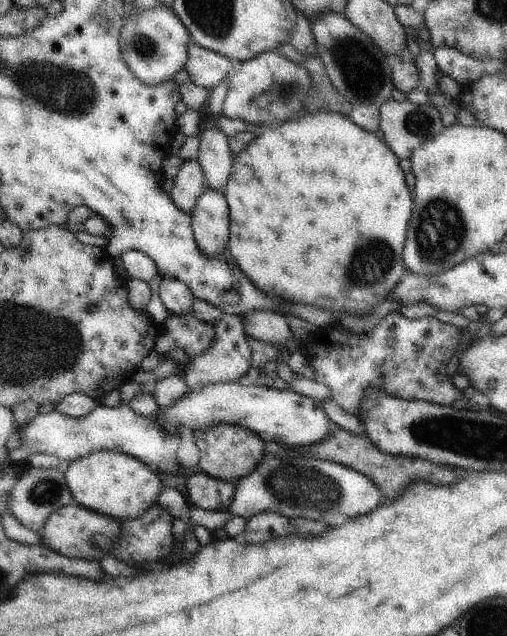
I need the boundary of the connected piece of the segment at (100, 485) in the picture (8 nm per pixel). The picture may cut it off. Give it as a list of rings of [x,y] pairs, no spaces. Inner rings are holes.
[[[110,450],[95,451],[71,461],[64,477],[75,503],[119,521],[143,516],[163,491],[155,469],[134,456]]]

